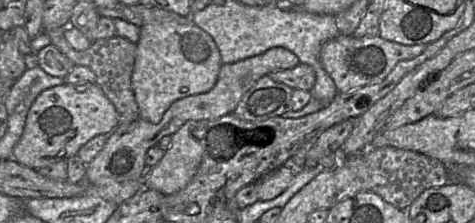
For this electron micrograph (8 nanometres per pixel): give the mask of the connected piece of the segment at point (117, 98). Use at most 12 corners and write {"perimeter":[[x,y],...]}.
{"perimeter":[[47,32],[74,65],[89,67],[119,123],[139,118],[132,88],[137,45],[114,36],[72,48]]}

